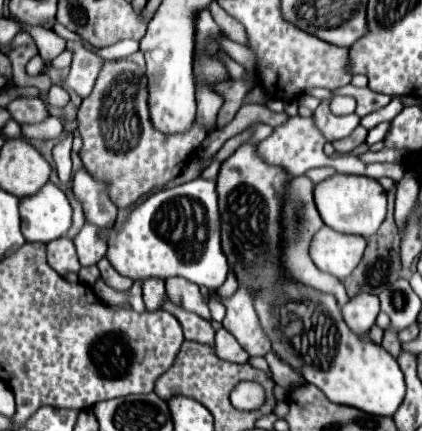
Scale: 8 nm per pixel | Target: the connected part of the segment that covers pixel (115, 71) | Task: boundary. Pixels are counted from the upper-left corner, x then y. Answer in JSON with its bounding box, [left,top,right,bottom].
[78,52,206,208]

